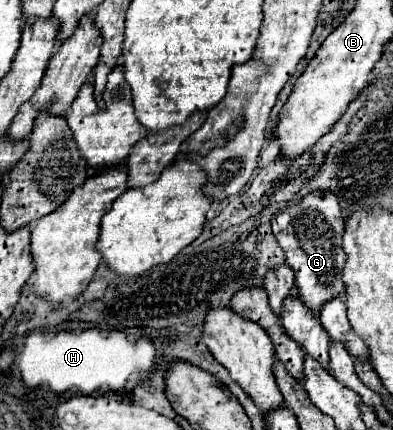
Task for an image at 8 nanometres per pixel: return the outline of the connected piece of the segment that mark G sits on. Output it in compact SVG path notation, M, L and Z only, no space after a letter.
M312 192L304 196L298 204L284 206L272 216L272 232L278 244L284 248L286 264L296 270L296 286L300 290L302 302L312 308L318 316L320 308L334 296L342 296L342 266L346 254L342 250L344 216L336 194L332 192Z

